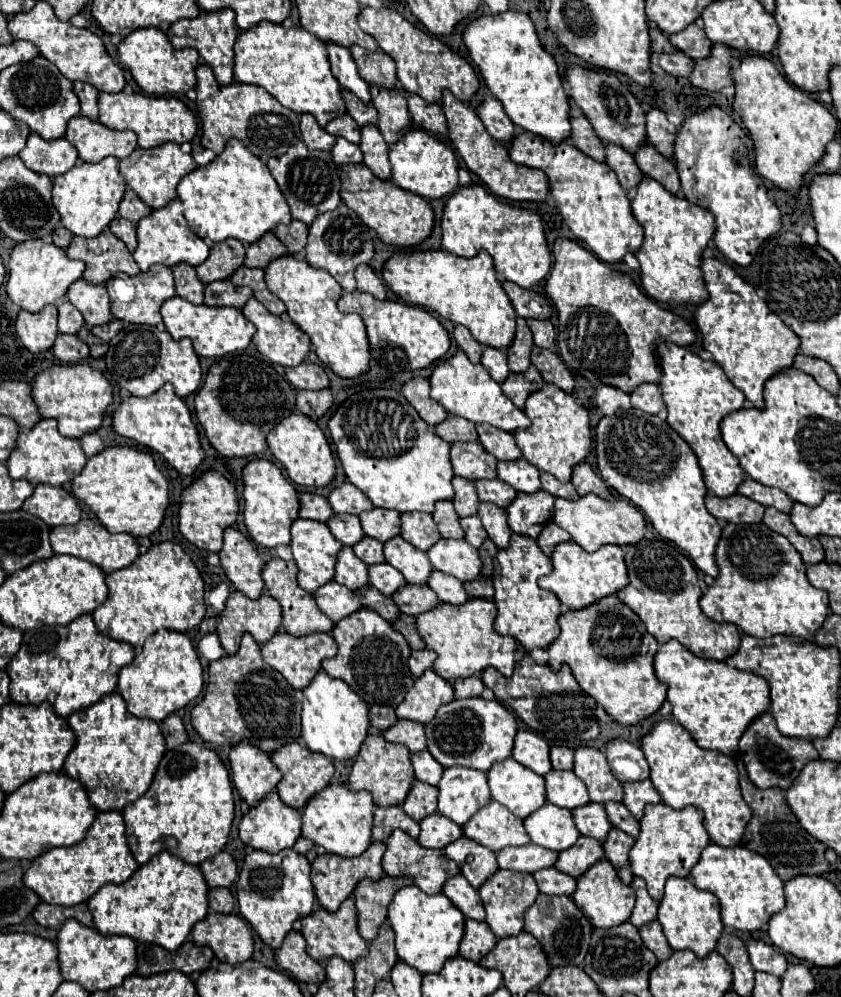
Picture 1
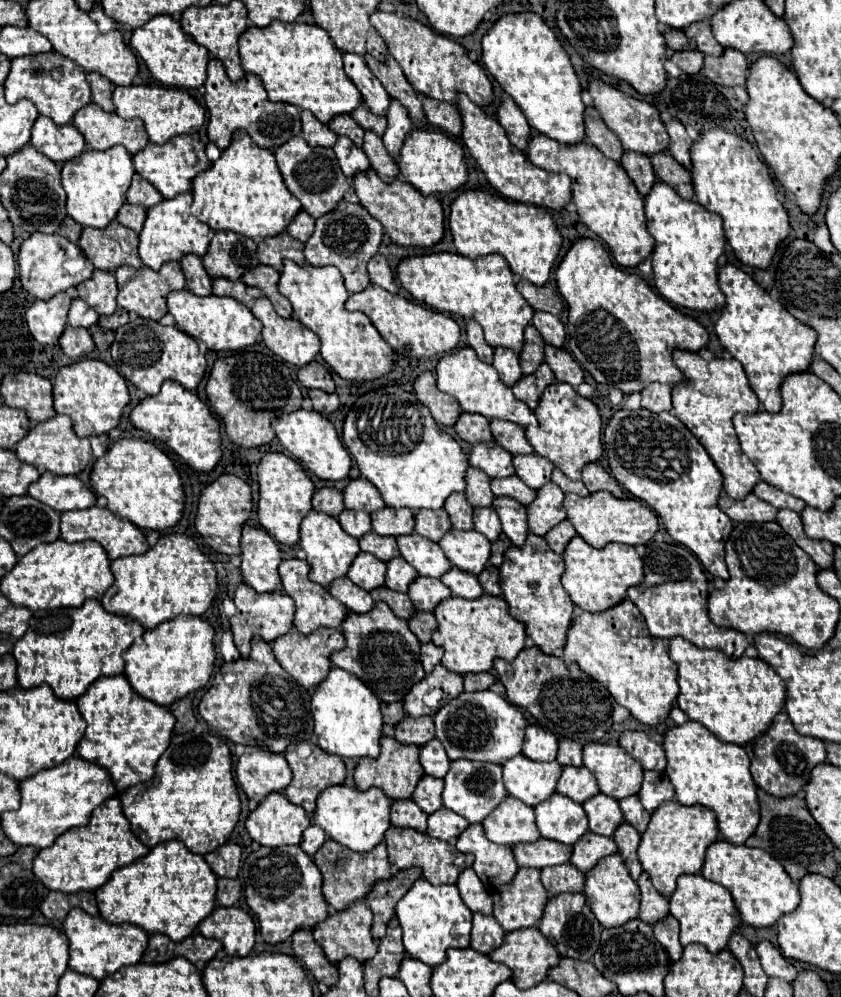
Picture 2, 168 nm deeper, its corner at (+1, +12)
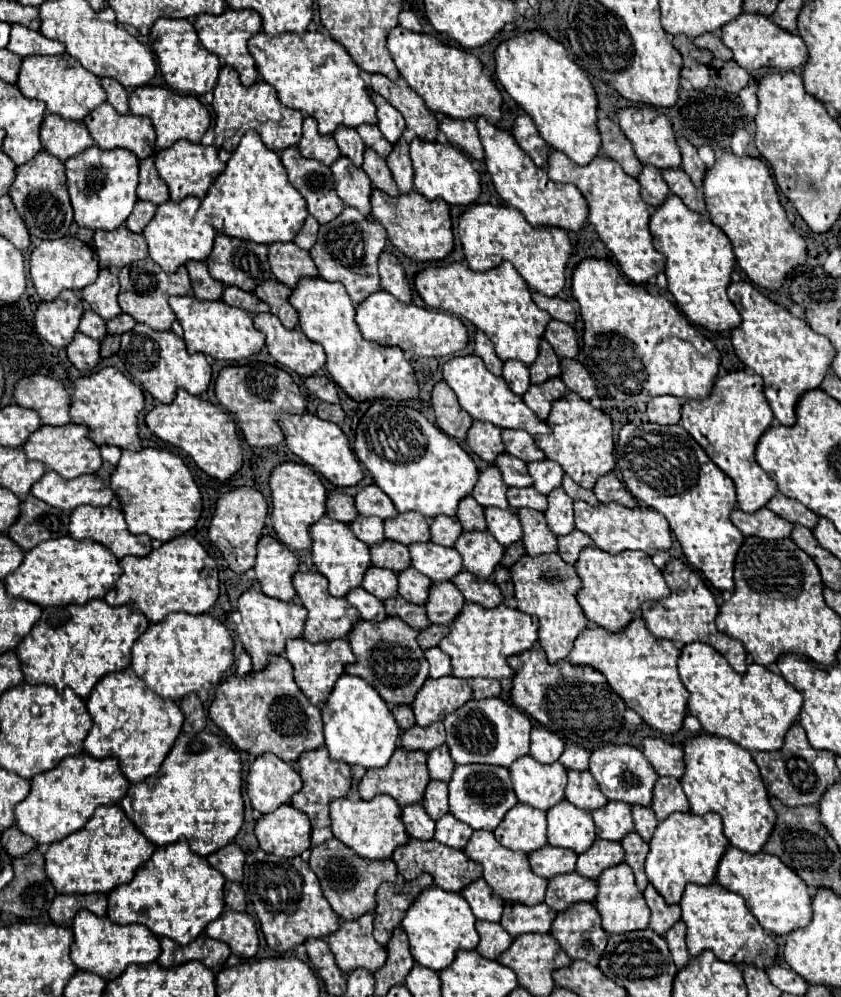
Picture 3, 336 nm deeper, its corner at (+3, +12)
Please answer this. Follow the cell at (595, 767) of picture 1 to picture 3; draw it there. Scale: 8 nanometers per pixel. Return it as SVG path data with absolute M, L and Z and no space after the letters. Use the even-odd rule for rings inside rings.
M608 744L592 752L590 756L590 772L596 778L602 794L608 800L622 800L632 806L650 806L652 804L652 790L658 780L654 766L648 762L642 750L630 744Z

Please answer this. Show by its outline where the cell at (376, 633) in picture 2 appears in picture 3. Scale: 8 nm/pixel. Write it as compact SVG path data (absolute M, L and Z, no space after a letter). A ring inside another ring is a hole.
M388 616L382 622L360 620L348 634L348 642L352 646L356 662L348 664L344 672L370 682L388 704L412 704L416 692L428 678L428 662L416 638L418 632L396 616Z

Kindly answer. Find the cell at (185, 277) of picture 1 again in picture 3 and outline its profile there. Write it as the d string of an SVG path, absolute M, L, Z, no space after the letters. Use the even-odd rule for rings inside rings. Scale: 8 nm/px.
M190 260L190 264L186 264L186 268L190 272L192 290L194 290L196 298L200 298L200 300L220 300L220 296L224 292L224 284L210 276L204 262Z

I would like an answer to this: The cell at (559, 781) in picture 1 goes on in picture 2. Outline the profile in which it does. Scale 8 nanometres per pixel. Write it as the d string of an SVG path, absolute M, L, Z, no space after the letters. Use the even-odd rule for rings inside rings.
M562 766L562 774L558 780L556 792L572 798L578 804L582 804L588 796L594 796L598 792L598 786L596 786L594 776L588 774L584 766L580 766L580 768Z

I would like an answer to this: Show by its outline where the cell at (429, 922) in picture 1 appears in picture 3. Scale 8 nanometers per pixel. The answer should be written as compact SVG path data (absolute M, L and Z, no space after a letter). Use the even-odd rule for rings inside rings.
M430 886L418 900L410 906L402 920L402 928L410 940L410 952L420 966L432 970L444 970L452 964L458 950L476 950L480 936L476 932L476 916L468 906L466 898L458 892L446 892L438 886Z

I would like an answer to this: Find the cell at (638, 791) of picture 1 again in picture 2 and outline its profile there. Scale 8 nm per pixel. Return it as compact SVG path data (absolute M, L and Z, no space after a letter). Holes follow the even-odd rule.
M644 770L638 798L648 812L654 812L658 808L658 804L674 798L674 788L672 788L668 776L664 776L664 772Z

